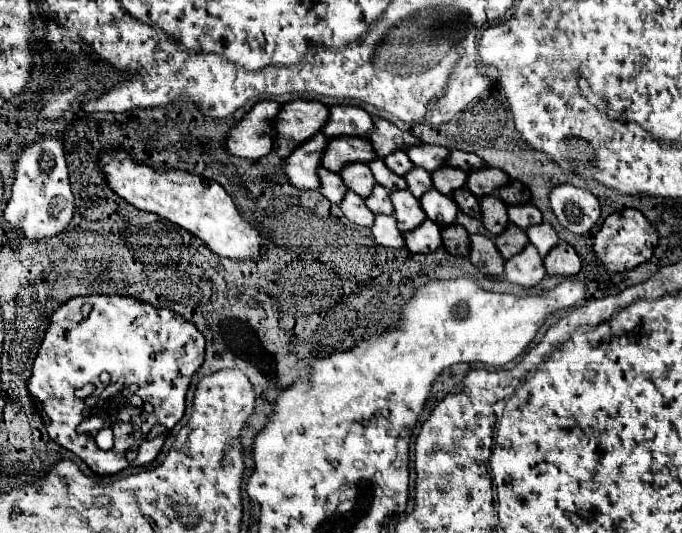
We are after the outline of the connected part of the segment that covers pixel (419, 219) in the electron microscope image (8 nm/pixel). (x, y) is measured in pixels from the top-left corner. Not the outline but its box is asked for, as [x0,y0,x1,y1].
[390,191,426,233]

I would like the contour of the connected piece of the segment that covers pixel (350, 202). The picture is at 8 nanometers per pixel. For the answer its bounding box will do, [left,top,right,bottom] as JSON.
[340,191,374,227]

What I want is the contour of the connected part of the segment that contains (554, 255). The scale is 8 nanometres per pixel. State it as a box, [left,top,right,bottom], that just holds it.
[544,243,580,275]

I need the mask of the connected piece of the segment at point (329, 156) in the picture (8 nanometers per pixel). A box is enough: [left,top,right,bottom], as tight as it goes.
[322,137,376,173]

